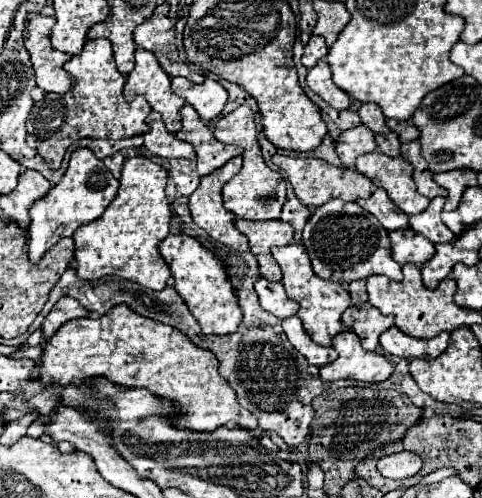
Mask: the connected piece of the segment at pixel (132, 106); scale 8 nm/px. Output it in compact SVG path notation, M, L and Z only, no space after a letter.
M107 39L87 41L81 55L71 57L63 67L75 79L71 91L59 95L57 101L53 101L53 95L45 95L31 107L31 113L27 117L27 131L37 139L37 151L51 169L57 169L61 165L67 147L81 137L125 139L149 131L145 119L151 107L143 96L135 97L131 103L125 101L125 77L115 67L111 43Z

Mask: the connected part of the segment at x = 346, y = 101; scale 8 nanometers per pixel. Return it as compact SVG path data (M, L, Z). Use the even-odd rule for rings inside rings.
M325 59L317 61L313 69L307 73L307 85L311 91L315 91L323 101L327 101L335 109L349 109L351 97L343 93L333 81L331 81L331 69Z

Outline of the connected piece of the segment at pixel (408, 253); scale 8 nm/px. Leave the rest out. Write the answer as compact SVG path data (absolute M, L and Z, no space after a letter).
M411 229L391 231L389 239L391 239L391 255L401 265L405 263L423 265L435 253L435 245Z

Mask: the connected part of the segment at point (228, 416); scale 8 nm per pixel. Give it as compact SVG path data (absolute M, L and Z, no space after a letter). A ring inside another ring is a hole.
M115 305L109 313L97 319L83 317L59 327L59 331L45 343L39 367L35 369L35 379L43 379L43 383L57 383L57 385L79 383L99 375L123 387L145 387L153 395L179 403L179 407L183 407L183 419L179 419L179 425L193 431L215 431L217 427L223 425L233 425L233 427L239 425L251 431L259 427L257 419L237 403L237 395L233 387L219 373L219 361L209 349L195 345L187 333L171 325L157 323L155 319L147 319L135 313L127 305Z

